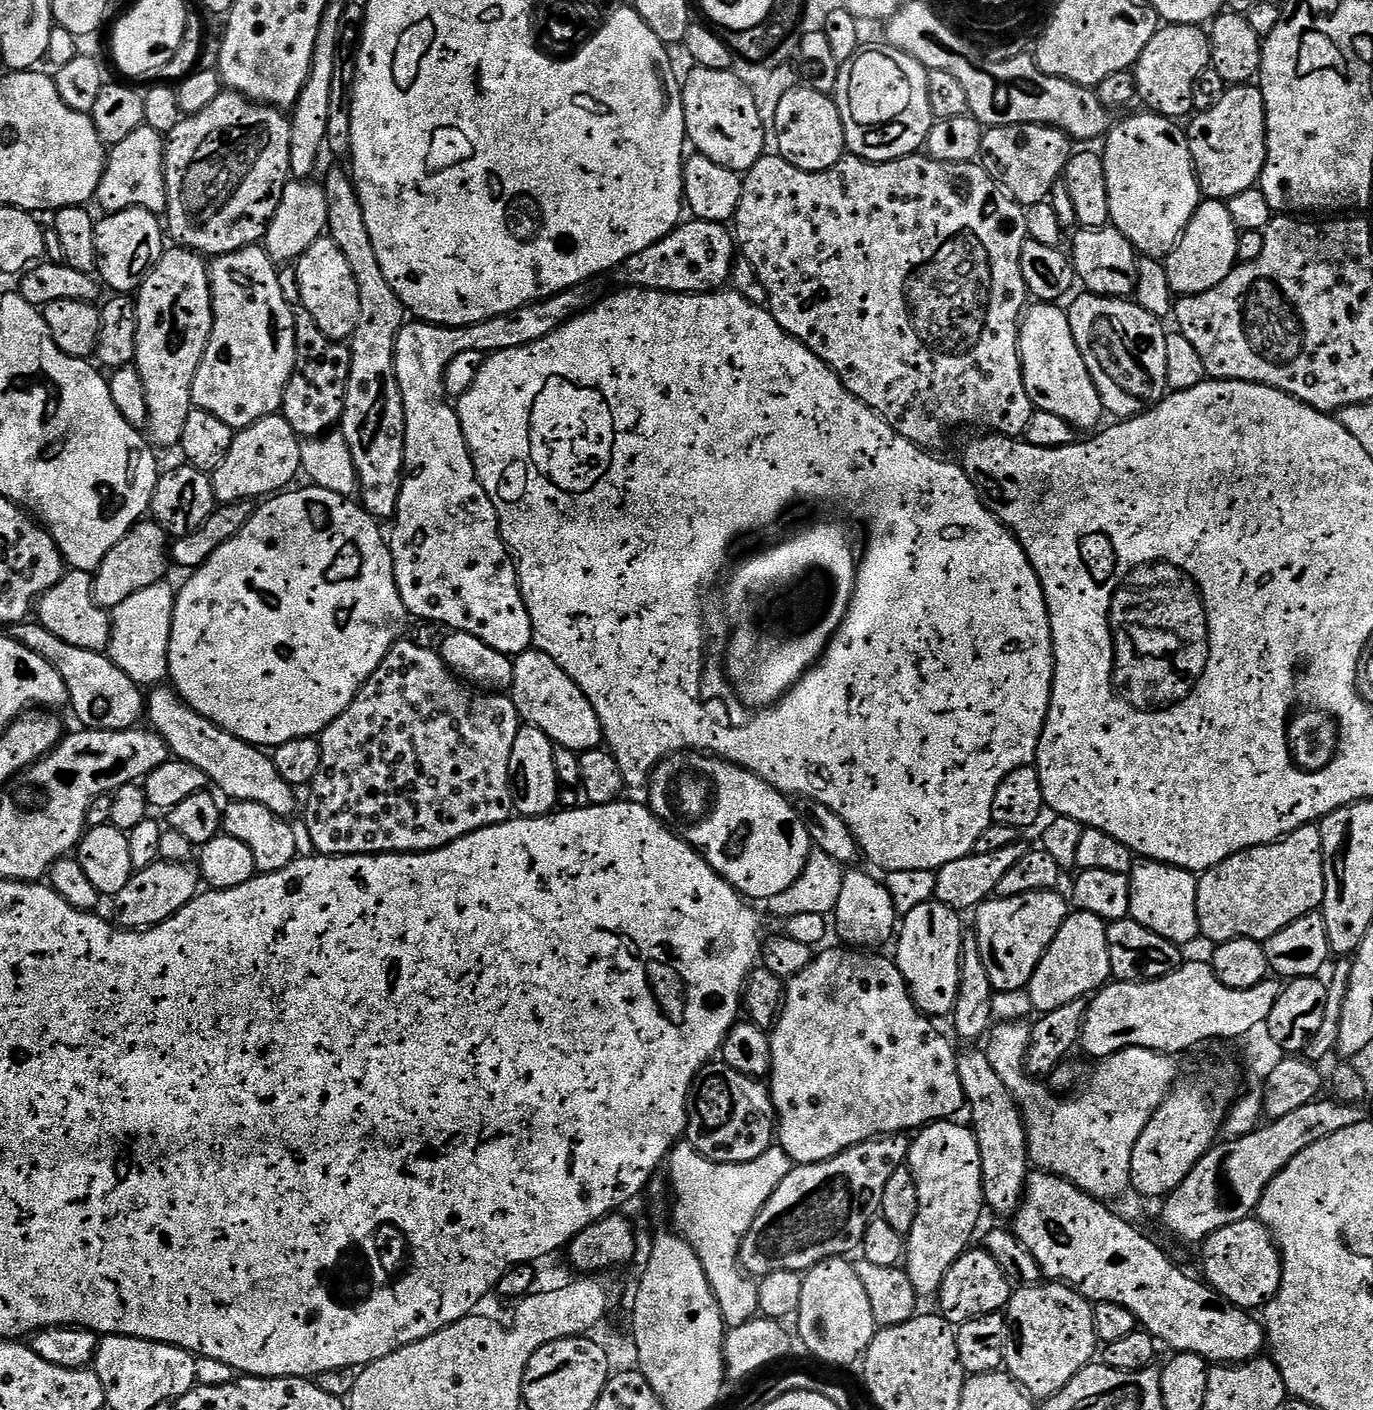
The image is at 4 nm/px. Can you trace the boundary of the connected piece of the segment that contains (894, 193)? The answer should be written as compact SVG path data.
M765 154L760 157L760 161L751 170L743 173L742 179L744 181L742 202L738 202L738 210L734 217L734 225L736 224L734 239L739 255L749 260L754 266L758 278L762 278L762 286L766 286L766 294L768 295L767 307L770 309L772 317L778 322L778 326L782 326L784 332L798 338L798 342L802 342L810 351L818 354L818 358L825 360L834 370L834 374L838 374L838 378L846 386L846 390L850 390L850 394L854 394L854 398L858 398L866 406L870 406L870 410L874 410L887 424L894 426L894 430L898 430L898 434L902 434L902 438L914 442L919 448L925 450L936 450L936 447L947 438L948 432L954 431L955 428L980 428L976 430L1013 438L1023 437L1027 433L1034 409L1030 394L1026 394L1026 382L1020 361L1020 322L1030 304L1028 287L1022 278L1022 246L1029 239L1028 227L1026 226L1028 213L1025 205L1012 199L998 182L994 182L994 178L990 178L990 174L985 168L980 167L979 163L976 162L971 164L943 164L942 161L933 160L927 154L903 156L900 160L891 160L881 164L869 164L868 161L861 160L859 156L848 154L845 155L843 160L840 160L834 166L830 166L830 170L807 172L806 170L798 170L798 166L794 166L779 154Z

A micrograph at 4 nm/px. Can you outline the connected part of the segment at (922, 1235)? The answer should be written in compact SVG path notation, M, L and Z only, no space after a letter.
M955 1119L938 1120L934 1124L926 1124L923 1128L915 1133L914 1139L908 1145L908 1158L906 1167L914 1174L914 1182L918 1186L918 1218L914 1218L914 1226L912 1231L906 1236L906 1271L910 1282L914 1282L914 1290L917 1297L924 1296L935 1297L940 1291L942 1280L946 1278L946 1272L950 1270L950 1266L954 1266L954 1262L963 1252L969 1251L972 1235L976 1232L976 1227L980 1224L980 1211L985 1211L984 1202L984 1183L982 1182L982 1162L980 1161L980 1147L978 1146L978 1138L975 1131L967 1123L955 1124Z

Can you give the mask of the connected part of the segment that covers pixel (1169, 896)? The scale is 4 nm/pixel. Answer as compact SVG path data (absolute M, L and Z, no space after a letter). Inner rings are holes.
M1141 859L1133 863L1128 876L1130 882L1131 919L1137 920L1146 930L1162 934L1170 942L1187 946L1192 939L1200 936L1198 926L1198 886L1197 877L1185 868L1176 868L1173 864L1159 864L1157 860Z

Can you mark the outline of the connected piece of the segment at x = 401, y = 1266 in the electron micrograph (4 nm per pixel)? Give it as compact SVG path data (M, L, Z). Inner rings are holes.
M382 1223L378 1230L370 1230L355 1248L342 1251L335 1259L331 1259L330 1278L334 1286L334 1302L340 1300L342 1306L354 1302L356 1306L366 1306L372 1301L372 1284L388 1282L396 1276L412 1276L418 1261L414 1250L408 1247L406 1230L401 1230L393 1223Z

